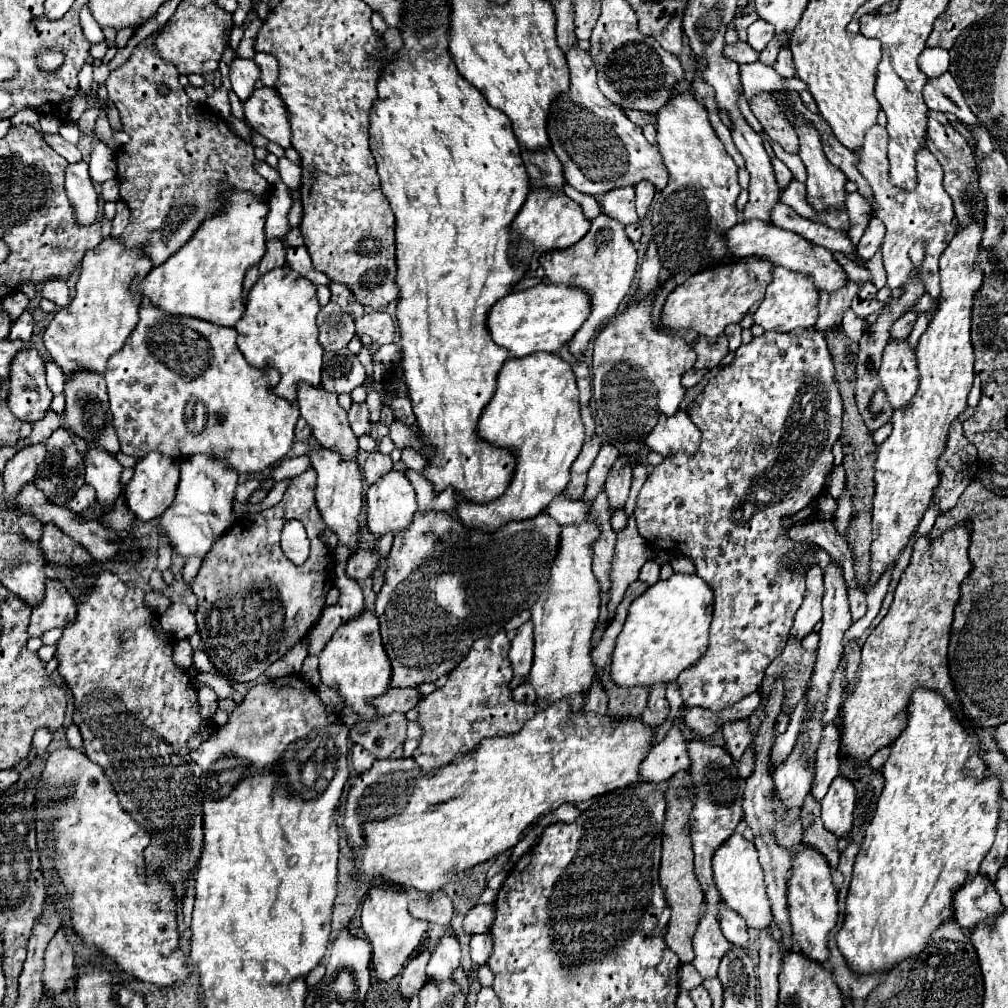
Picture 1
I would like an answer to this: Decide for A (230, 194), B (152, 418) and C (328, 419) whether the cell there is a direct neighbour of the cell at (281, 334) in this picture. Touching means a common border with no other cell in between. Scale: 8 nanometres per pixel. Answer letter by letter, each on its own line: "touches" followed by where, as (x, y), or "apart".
A: touches (242, 314)
B: touches (246, 358)
C: touches (306, 383)

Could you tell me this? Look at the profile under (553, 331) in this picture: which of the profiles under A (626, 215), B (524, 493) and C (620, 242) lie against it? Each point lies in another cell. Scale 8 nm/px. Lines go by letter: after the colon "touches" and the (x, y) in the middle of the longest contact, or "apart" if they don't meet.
A: apart
B: touches (533, 353)
C: touches (587, 294)

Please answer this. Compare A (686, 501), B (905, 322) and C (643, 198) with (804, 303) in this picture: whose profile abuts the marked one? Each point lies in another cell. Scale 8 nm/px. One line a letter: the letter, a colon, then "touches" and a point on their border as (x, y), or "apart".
A: touches (790, 330)
B: apart
C: apart

